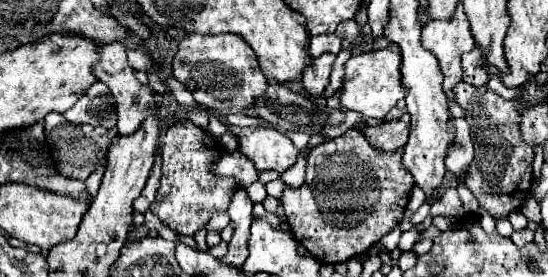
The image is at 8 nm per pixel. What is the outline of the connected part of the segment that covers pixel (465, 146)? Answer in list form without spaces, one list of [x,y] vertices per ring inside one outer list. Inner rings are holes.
[[[450,119],[448,127],[454,131],[454,141],[448,147],[446,155],[446,169],[456,173],[458,179],[462,179],[468,163],[472,161],[472,135],[466,119]]]

